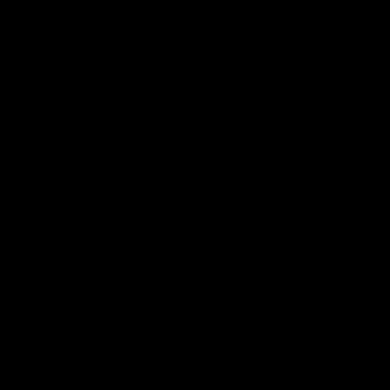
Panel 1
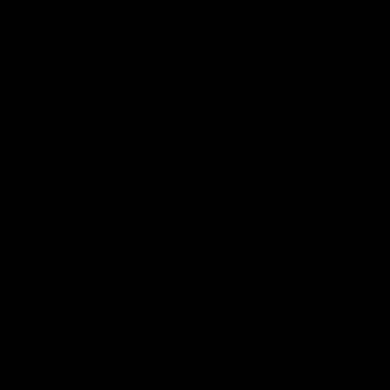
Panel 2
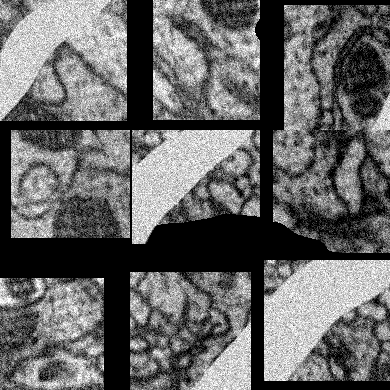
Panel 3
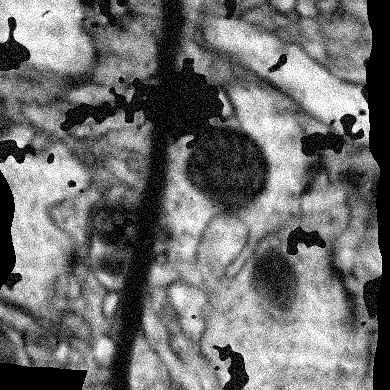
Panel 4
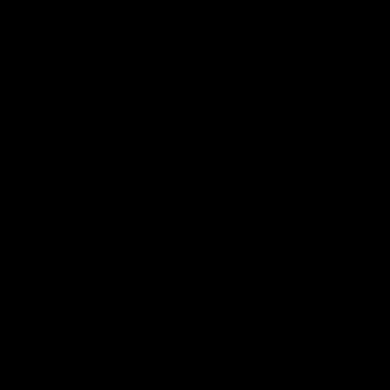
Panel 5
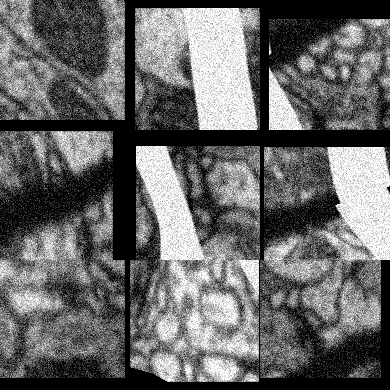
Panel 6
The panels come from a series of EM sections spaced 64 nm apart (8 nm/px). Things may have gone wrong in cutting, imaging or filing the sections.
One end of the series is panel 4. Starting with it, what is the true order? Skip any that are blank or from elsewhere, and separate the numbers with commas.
4, 3, 6

